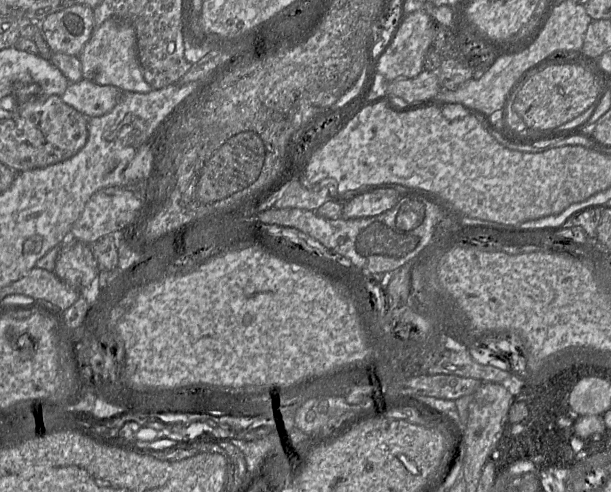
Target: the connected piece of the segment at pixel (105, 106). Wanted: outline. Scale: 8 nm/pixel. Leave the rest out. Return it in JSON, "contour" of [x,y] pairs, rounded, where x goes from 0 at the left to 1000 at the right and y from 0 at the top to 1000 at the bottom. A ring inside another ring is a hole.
{"contour":[[[141,161],[113,169],[100,203],[142,240],[180,228],[191,211],[200,185],[182,173],[160,173]]]}

